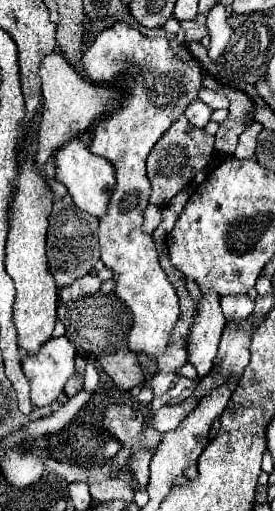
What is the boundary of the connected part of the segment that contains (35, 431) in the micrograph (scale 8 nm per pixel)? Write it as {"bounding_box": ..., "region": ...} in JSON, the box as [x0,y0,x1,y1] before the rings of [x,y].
{"bounding_box":[25,389,91,439],"region":[[[81,389],[65,405],[61,405],[55,413],[51,413],[49,417],[43,417],[39,421],[29,423],[25,427],[27,433],[29,433],[27,439],[35,439],[35,437],[41,437],[41,435],[53,435],[53,433],[61,431],[75,417],[75,413],[89,401],[89,397],[91,397],[91,393],[85,391],[85,389]]]}

